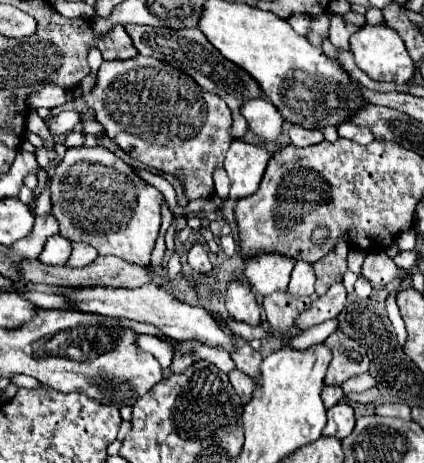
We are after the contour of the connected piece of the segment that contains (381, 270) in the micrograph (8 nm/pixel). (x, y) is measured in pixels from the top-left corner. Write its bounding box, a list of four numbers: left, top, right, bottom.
[361,252,407,286]

